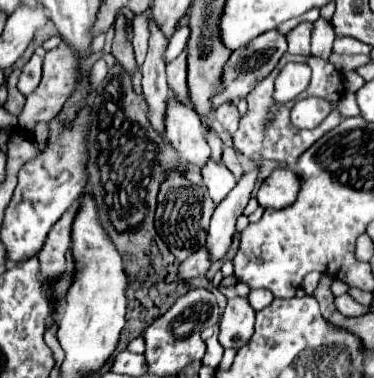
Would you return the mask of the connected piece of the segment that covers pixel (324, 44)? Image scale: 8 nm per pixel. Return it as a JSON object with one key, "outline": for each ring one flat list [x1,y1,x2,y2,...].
{"outline":[[319,17,315,21,313,39,311,39,311,53,313,53,313,56,328,60,332,54,335,38,334,27,331,25,331,21,325,21,323,17]]}

